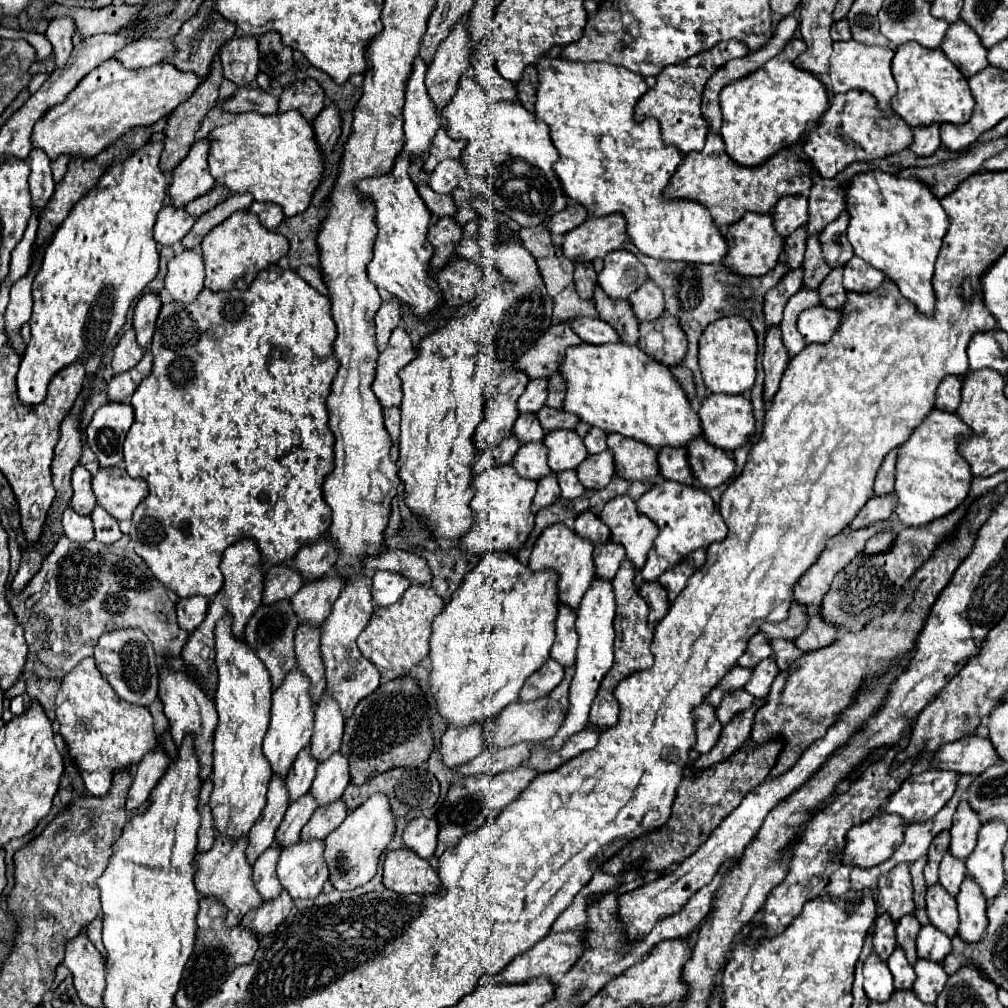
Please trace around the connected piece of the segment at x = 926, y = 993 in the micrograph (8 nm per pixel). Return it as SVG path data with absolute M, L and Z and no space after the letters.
M918 959L918 963L914 965L914 971L916 971L916 981L912 991L920 1001L934 1003L942 987L946 985L946 979L948 979L946 971L942 969L940 963L934 963L930 959Z

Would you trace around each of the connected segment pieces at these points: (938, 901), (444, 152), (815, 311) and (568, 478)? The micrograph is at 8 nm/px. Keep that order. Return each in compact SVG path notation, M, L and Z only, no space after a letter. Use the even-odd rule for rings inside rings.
M934 883L928 887L926 911L928 911L932 925L936 925L948 937L956 935L958 905L954 903L954 895L946 895L946 891L942 891L940 883Z
M438 129L434 141L432 141L432 147L430 147L430 153L428 157L424 159L424 171L426 173L432 173L434 167L444 161L444 159L458 159L462 155L462 149L464 145L460 141L452 141L446 133L446 129Z
M816 305L802 311L802 315L798 317L798 331L802 333L806 343L826 343L836 333L840 321L842 321L840 309Z
M564 471L562 475L558 475L558 483L560 483L560 493L564 499L576 499L580 495L584 495L584 487L582 483L578 483L578 475L576 471Z

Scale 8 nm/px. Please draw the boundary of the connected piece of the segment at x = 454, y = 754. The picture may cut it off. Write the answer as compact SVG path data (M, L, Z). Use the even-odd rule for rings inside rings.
M472 723L470 727L448 727L440 739L442 761L448 767L468 763L484 749L486 749L484 723Z

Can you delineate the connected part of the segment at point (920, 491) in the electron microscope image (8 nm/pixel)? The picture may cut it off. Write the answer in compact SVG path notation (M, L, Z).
M950 375L940 383L936 391L936 409L930 411L930 415L922 421L922 425L914 429L910 439L898 451L894 485L898 495L898 507L894 513L906 527L920 527L938 517L944 517L956 507L960 507L968 497L974 475L970 471L970 465L966 465L966 459L962 461L958 445L972 433L968 425L962 423L960 417L954 417L954 411L958 409L960 403L962 381L964 377Z

